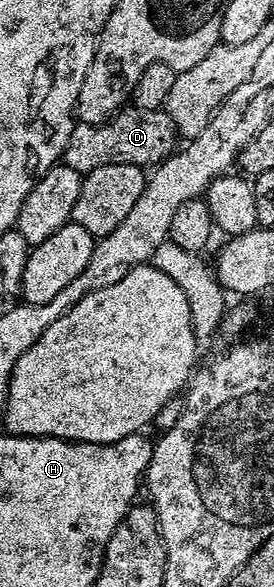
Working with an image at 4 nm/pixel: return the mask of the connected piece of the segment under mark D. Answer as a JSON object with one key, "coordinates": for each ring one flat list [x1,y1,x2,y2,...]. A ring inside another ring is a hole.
{"coordinates":[[128,105,114,119,105,123,76,122,61,161,69,165,69,169,77,169,81,173,110,163,151,169,176,150,175,139,177,140,175,122,165,109,143,109]]}

